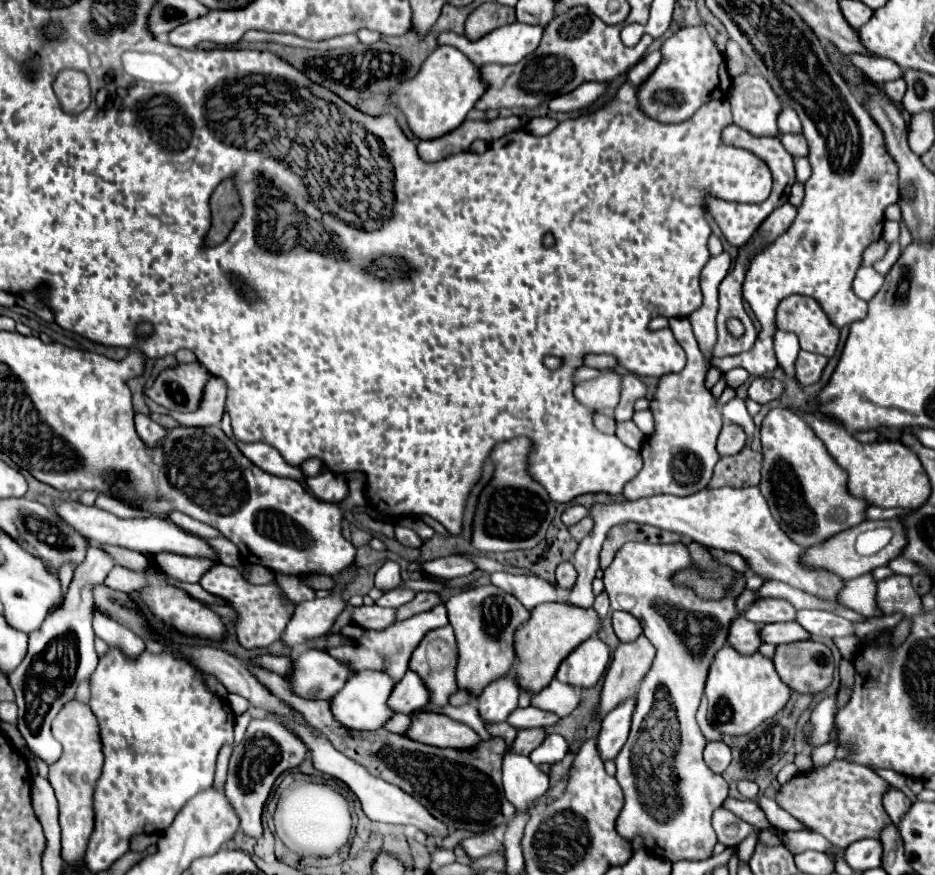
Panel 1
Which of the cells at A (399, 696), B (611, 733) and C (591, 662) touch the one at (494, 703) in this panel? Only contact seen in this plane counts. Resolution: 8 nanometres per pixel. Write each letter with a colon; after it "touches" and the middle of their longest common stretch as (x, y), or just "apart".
A: apart
B: apart
C: apart

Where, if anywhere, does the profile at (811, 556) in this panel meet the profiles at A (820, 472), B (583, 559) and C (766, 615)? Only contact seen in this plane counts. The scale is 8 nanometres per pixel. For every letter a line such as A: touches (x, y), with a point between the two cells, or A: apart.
A: touches (836, 534)
B: touches (821, 568)
C: apart

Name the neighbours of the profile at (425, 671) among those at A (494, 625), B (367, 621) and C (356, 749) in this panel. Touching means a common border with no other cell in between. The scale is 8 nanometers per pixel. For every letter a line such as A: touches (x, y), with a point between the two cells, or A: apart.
A: touches (457, 654)
B: apart
C: apart

